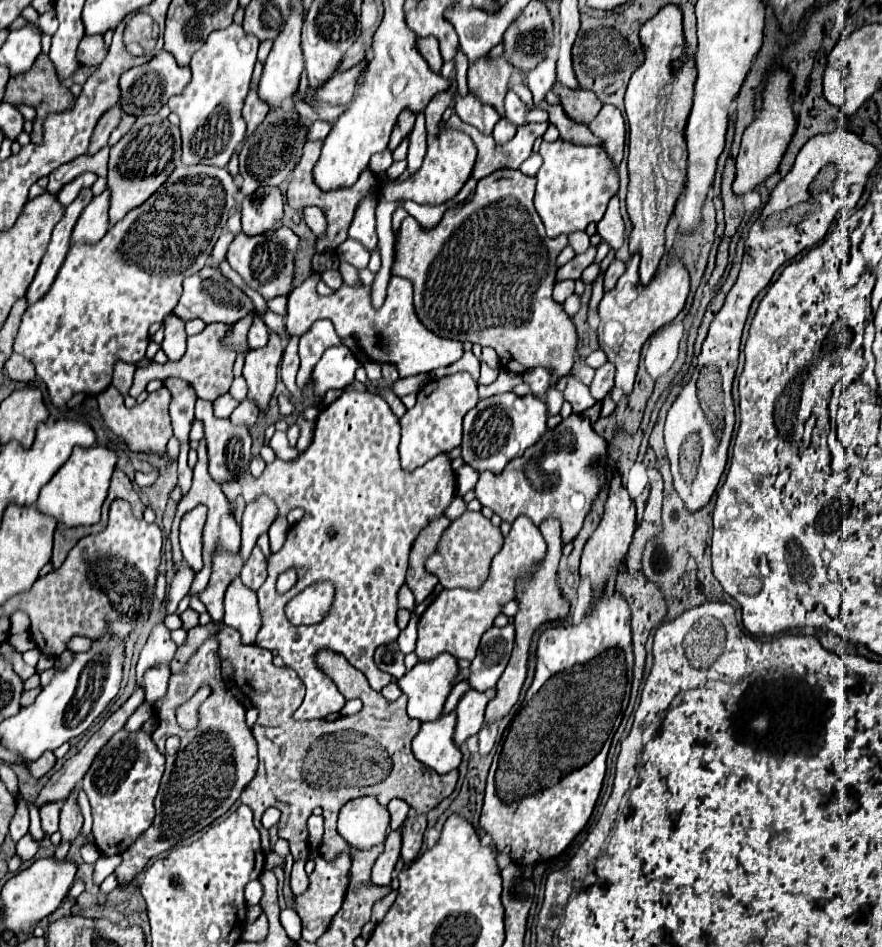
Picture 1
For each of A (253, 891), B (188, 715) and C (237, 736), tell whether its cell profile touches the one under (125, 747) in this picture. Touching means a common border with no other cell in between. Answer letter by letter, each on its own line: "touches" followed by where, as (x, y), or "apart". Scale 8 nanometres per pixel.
A: apart
B: apart
C: touches (155, 795)

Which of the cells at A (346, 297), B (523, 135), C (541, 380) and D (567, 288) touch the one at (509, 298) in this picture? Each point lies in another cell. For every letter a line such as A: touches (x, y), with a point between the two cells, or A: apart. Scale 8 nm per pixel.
A: touches (417, 313)
B: touches (498, 168)
C: touches (542, 367)
D: touches (553, 295)

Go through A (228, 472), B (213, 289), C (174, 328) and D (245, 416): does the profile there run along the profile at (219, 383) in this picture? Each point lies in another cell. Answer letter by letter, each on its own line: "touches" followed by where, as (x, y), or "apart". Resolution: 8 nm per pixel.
A: touches (204, 399)
B: touches (218, 321)
C: touches (183, 353)
D: apart

